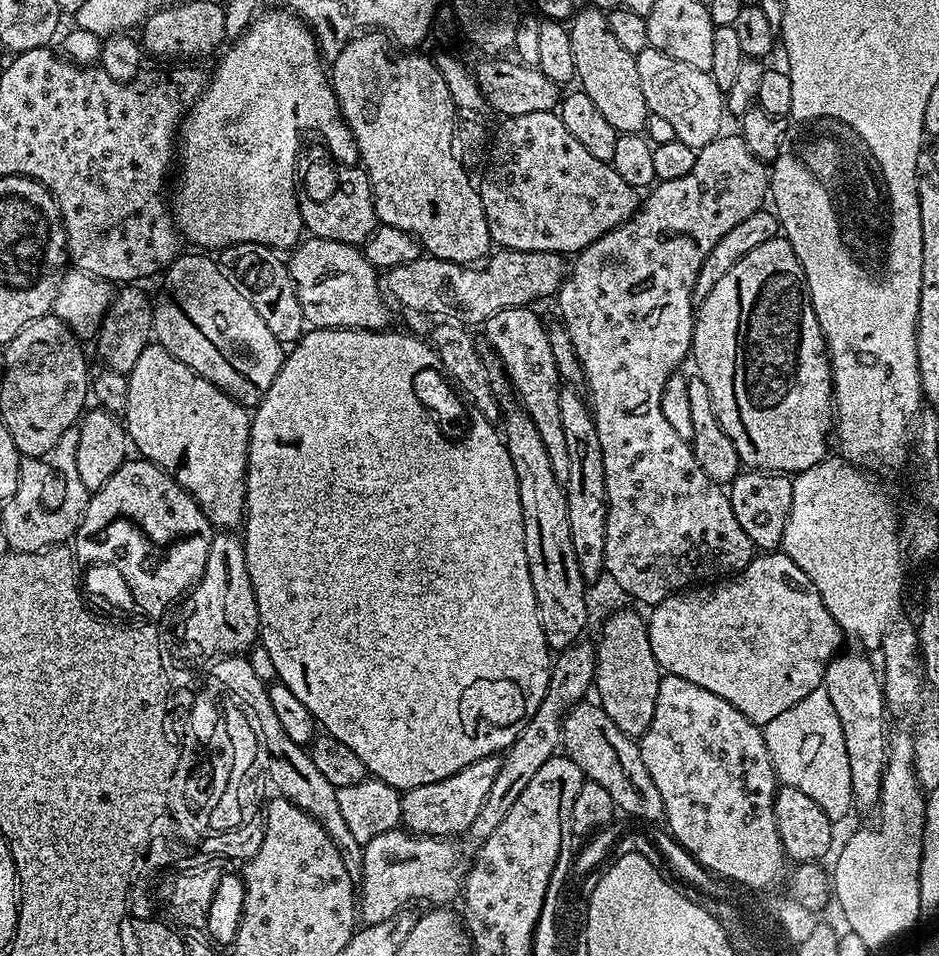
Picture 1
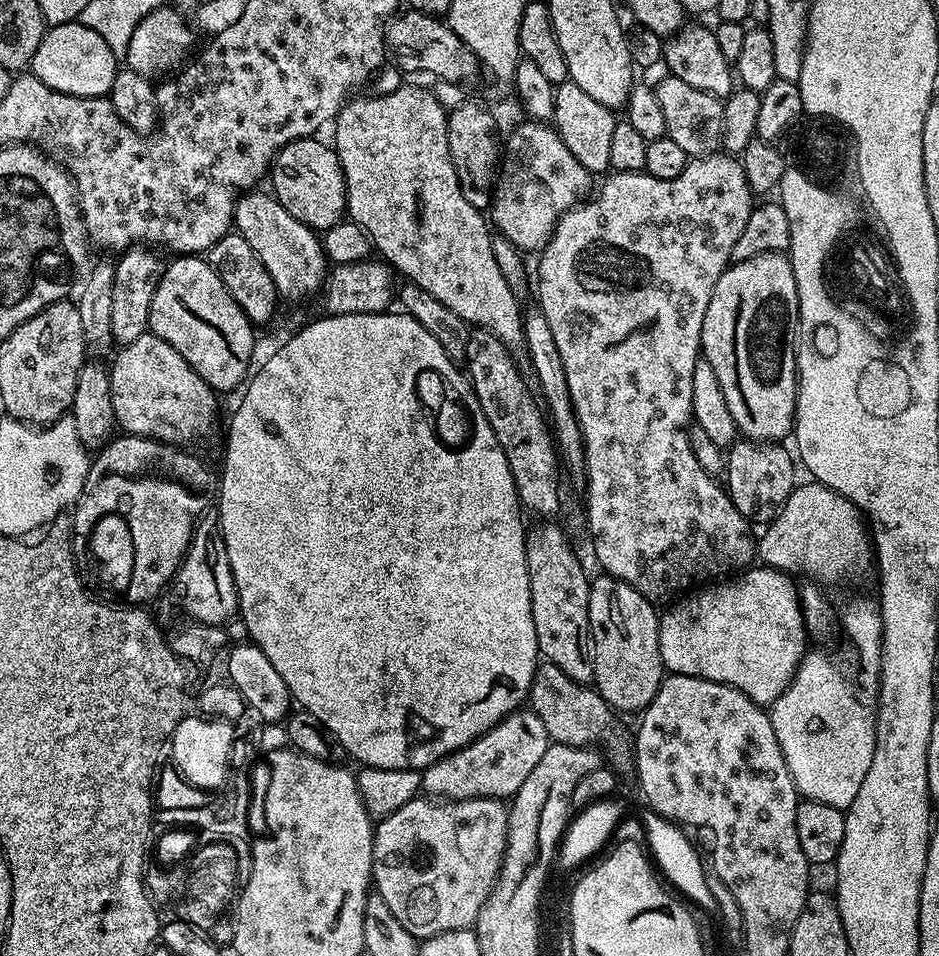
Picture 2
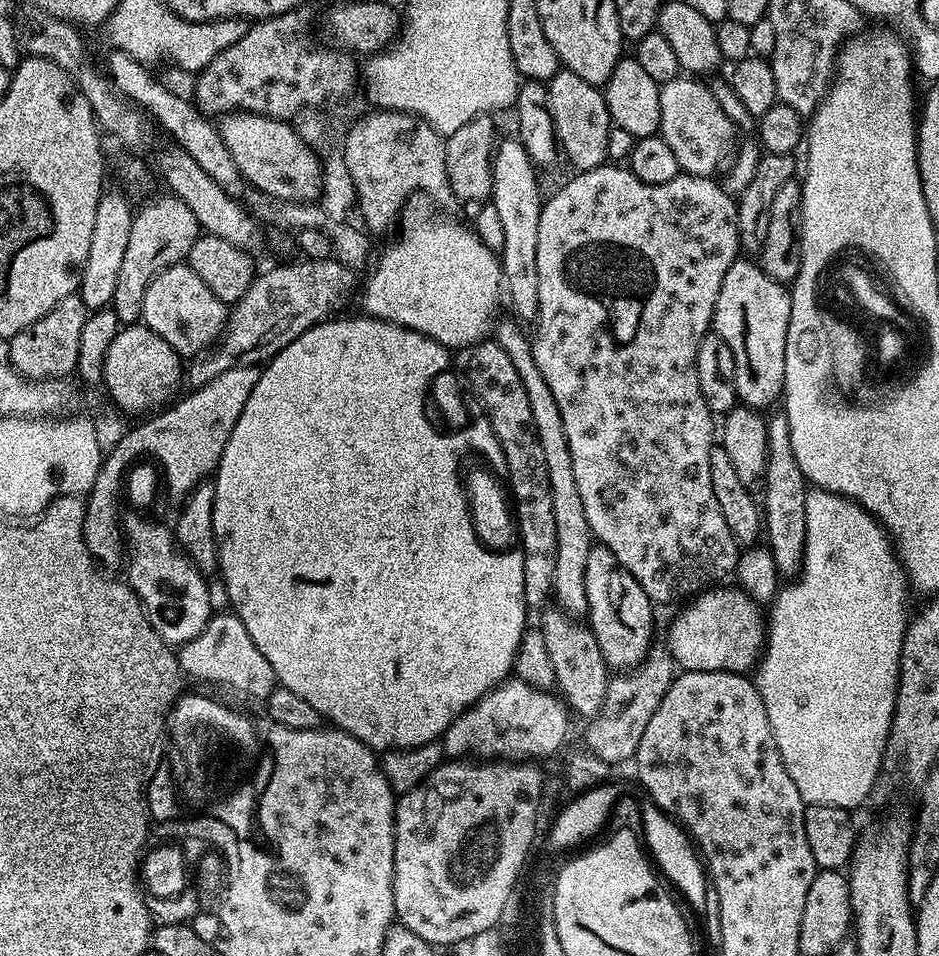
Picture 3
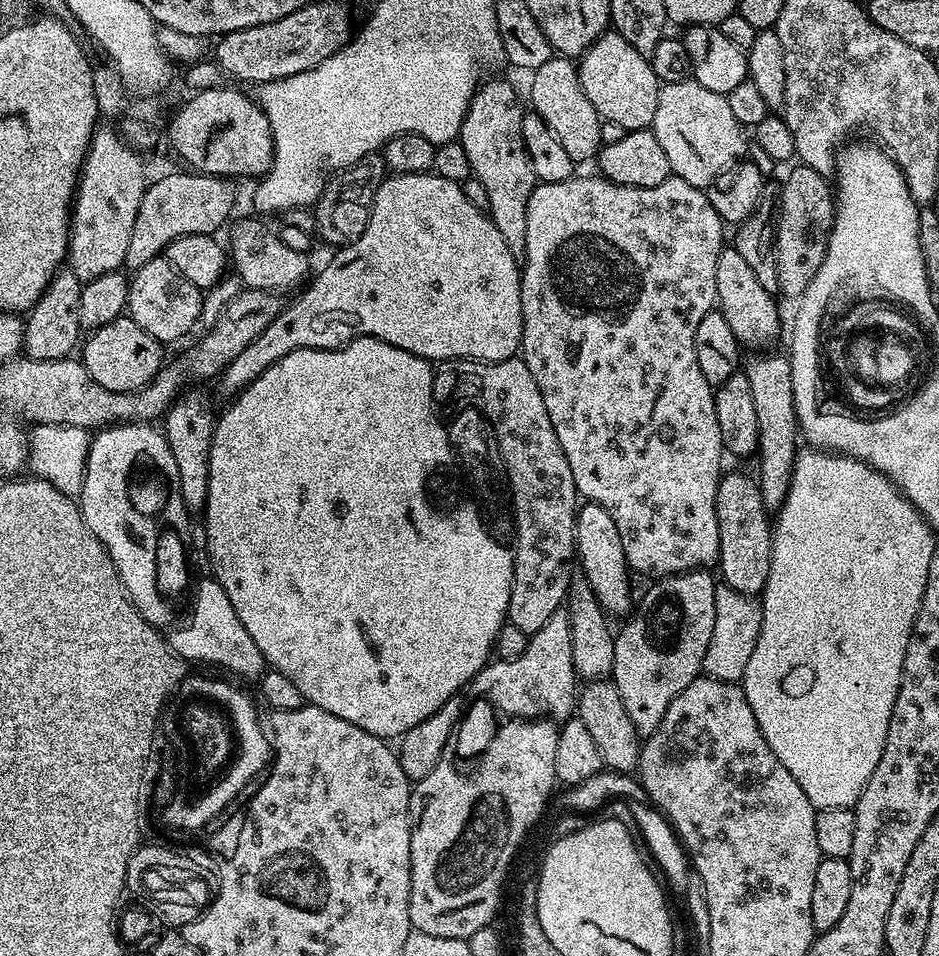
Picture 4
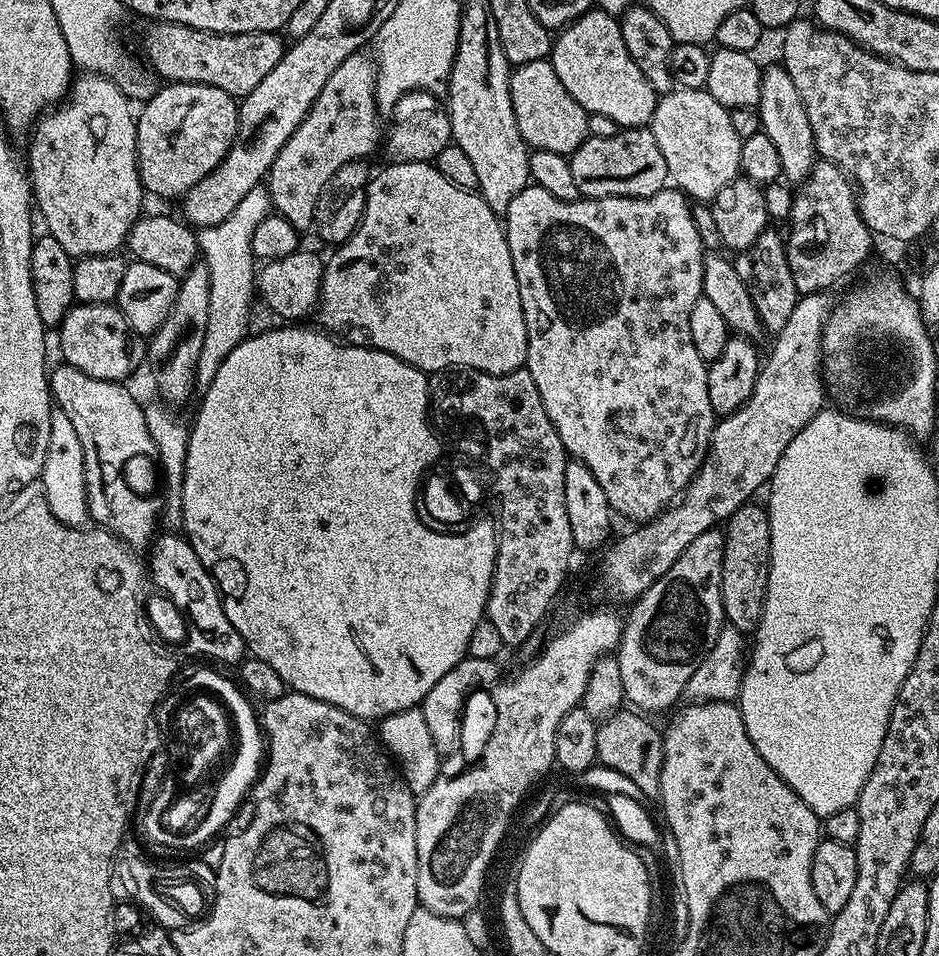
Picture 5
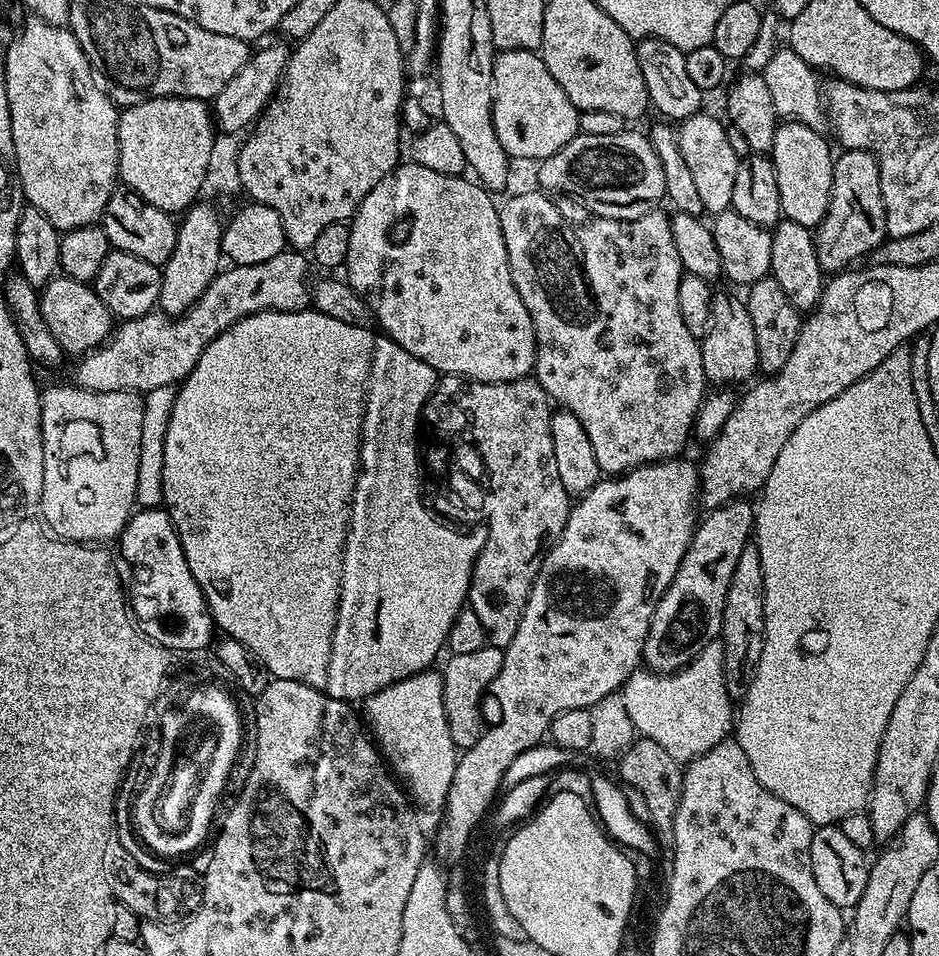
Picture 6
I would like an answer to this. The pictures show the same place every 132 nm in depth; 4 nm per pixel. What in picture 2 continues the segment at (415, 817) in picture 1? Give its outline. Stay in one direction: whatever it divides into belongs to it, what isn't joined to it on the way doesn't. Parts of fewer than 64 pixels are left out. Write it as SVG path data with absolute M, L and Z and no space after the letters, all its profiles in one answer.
M517 710L474 742L423 769L423 791L429 797L446 800L473 800L479 796L491 796L493 800L511 798L522 782L530 778L534 766L542 762L549 743L542 718L530 710Z

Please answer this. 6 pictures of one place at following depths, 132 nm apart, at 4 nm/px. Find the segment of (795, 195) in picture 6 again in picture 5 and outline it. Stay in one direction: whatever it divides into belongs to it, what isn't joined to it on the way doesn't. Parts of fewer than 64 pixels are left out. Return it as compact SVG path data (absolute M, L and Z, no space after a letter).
M782 64L767 66L761 71L759 84L759 102L757 104L760 129L770 142L777 147L778 156L782 161L781 175L792 184L803 183L809 170L816 161L816 144L813 141L813 130L810 127L806 110L798 95L798 90L791 81L790 74Z

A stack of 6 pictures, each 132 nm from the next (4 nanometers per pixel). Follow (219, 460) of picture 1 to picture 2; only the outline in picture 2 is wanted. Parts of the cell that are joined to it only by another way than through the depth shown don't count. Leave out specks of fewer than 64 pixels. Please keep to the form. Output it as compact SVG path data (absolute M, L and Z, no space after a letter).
M145 334L123 345L119 351L115 353L116 361L110 364L110 394L114 398L117 425L127 435L145 436L151 440L161 440L163 444L192 446L188 444L211 434L216 424L217 393L185 362L182 354L174 350L174 346L162 338Z

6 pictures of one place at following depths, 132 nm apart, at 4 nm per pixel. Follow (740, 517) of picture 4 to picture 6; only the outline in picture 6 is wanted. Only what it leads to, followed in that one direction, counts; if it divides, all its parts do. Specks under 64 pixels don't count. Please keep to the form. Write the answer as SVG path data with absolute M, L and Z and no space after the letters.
M748 543L738 557L738 566L730 577L730 590L726 590L724 617L720 627L719 640L724 644L724 681L726 694L733 702L744 699L750 690L752 675L762 658L764 645L764 579L762 558L755 543Z

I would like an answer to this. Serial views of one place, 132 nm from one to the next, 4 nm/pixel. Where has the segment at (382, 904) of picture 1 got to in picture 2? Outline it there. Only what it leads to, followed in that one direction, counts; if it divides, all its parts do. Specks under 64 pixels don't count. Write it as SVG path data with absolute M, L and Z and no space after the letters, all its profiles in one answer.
M491 796L473 800L417 798L402 810L383 817L375 825L372 851L372 883L398 922L417 938L446 934L450 930L472 928L482 906L492 893L508 845L509 805Z

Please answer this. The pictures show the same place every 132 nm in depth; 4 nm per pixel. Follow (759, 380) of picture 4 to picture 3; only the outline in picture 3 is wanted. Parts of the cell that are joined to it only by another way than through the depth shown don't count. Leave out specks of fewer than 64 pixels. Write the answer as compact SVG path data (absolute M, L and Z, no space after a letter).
M783 410L773 411L768 421L768 461L762 481L762 532L768 541L768 553L774 558L777 573L784 578L792 578L799 573L804 564L804 546L806 540L806 498L810 485L805 480L794 458L794 446L790 446L790 422Z

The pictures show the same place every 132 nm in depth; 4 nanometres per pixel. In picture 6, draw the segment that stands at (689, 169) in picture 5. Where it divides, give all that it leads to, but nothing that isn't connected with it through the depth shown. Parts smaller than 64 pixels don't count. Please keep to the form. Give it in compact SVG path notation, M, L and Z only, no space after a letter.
M701 110L686 118L678 128L682 159L690 169L690 175L693 176L698 194L702 198L702 206L708 214L731 209L734 178L738 174L741 161L741 157L736 156L733 147L730 146L725 121L721 117L720 120L716 116L711 116L707 110Z

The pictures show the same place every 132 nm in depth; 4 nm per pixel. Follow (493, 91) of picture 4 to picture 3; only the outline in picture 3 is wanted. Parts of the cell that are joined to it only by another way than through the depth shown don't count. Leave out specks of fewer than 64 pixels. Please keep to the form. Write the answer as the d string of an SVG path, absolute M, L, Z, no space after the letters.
M516 138L501 139L492 155L492 194L490 202L498 210L502 222L502 251L500 275L506 300L521 316L521 321L535 321L538 314L538 218L542 207L542 195L536 185L537 169Z

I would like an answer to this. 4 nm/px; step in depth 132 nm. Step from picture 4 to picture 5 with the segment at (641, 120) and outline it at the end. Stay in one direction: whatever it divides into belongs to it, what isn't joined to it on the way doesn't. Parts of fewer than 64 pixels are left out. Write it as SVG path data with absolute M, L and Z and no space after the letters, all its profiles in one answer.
M593 10L579 16L575 22L559 29L552 42L550 57L554 66L554 74L558 74L562 86L570 90L570 98L581 104L585 112L606 114L606 118L614 118L621 129L642 128L651 125L652 115L656 109L658 93L646 82L646 74L638 70L638 62L630 58L630 50L626 50L626 42L622 42L620 21L613 13Z

